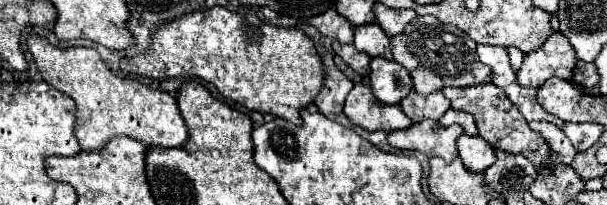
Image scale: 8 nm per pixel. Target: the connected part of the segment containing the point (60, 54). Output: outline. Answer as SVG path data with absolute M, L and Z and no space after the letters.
M30 34L26 44L42 78L74 100L74 136L78 138L82 150L98 150L116 136L128 136L146 146L166 148L180 146L188 140L176 98L172 98L168 92L140 84L138 80L118 78L110 72L104 60L98 58L100 54L94 48L56 48L46 38L40 38L36 34Z

